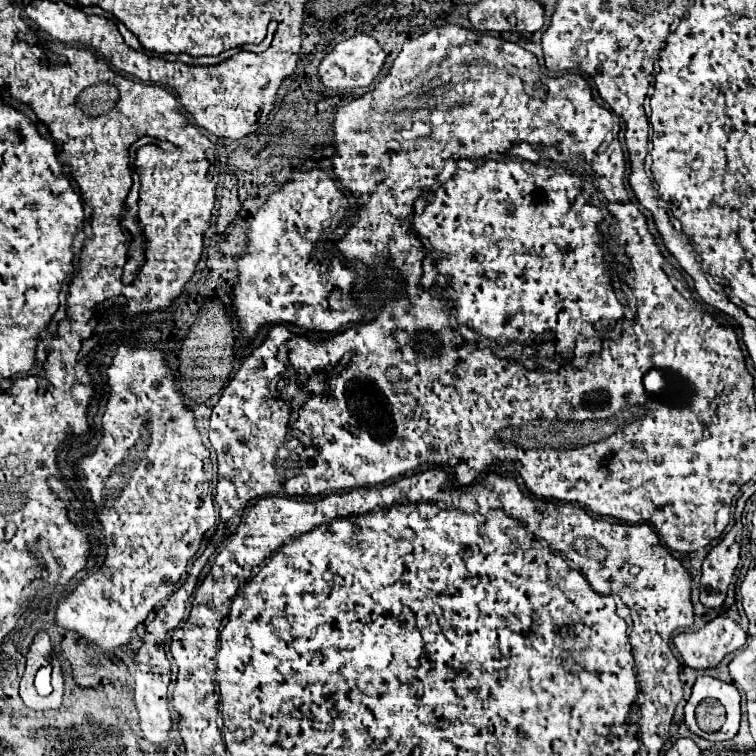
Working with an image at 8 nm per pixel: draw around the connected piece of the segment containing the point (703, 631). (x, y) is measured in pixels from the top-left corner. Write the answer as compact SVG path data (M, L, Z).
M717 616L697 632L677 634L673 642L683 656L683 662L699 670L717 666L725 654L741 648L745 640L747 634L735 620L727 616Z

